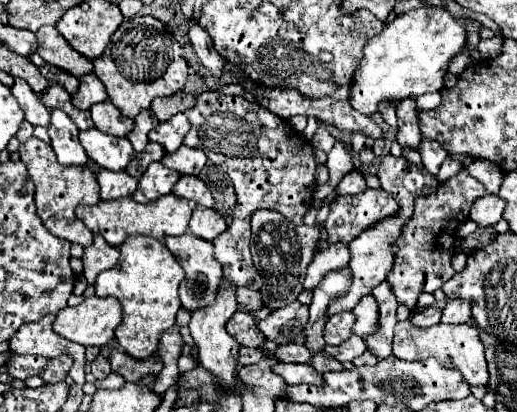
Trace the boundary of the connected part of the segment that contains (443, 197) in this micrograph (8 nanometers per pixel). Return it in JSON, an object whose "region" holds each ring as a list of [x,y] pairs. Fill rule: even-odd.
{"region":[[[461,169],[453,179],[441,183],[435,193],[421,195],[415,199],[413,215],[403,227],[397,245],[397,257],[391,273],[387,273],[387,283],[391,285],[399,303],[409,309],[415,307],[417,297],[421,293],[433,293],[445,281],[453,277],[451,257],[453,257],[453,241],[457,227],[469,219],[471,205],[485,195],[485,187],[481,181],[473,179],[467,169]]]}

